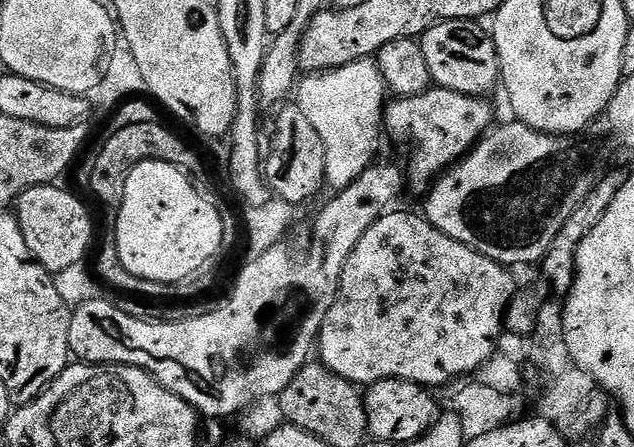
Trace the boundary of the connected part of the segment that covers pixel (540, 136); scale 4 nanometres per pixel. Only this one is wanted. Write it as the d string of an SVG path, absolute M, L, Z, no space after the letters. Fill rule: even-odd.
M510 122L503 123L500 127L499 124L492 126L491 130L487 131L482 139L475 144L470 154L464 156L454 167L448 168L431 184L425 195L425 198L427 198L425 217L441 233L453 237L453 241L461 241L465 245L472 247L477 253L481 253L493 261L504 265L512 265L511 263L538 264L549 253L553 241L557 241L557 233L561 233L561 225L565 225L565 221L569 221L569 217L573 217L573 209L577 209L577 205L581 205L585 201L588 190L595 186L597 175L587 171L587 155L579 148L578 142L580 140L578 138L569 135L547 135L543 131L533 129L524 123Z

